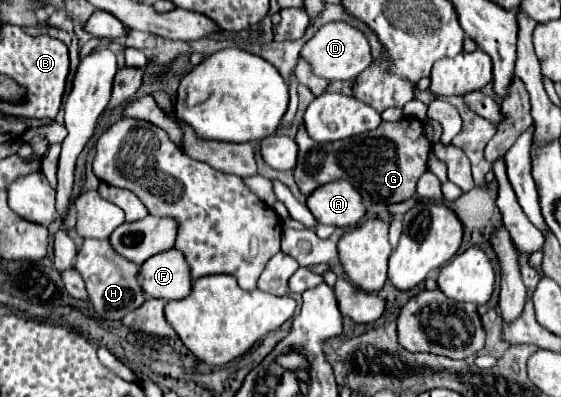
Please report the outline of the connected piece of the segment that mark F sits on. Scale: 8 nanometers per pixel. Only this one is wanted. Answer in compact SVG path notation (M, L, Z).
M172 248L172 250L160 252L152 258L148 258L142 264L142 288L146 290L148 298L162 298L166 302L186 298L192 290L192 276L190 276L190 266L188 266L184 254L176 248Z

